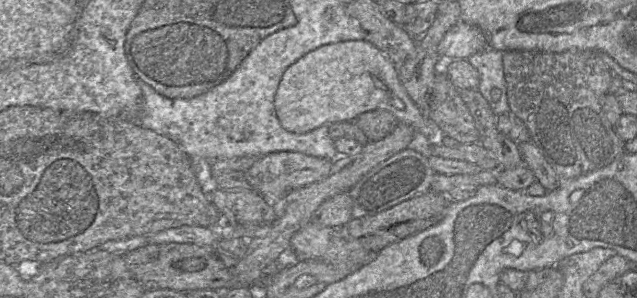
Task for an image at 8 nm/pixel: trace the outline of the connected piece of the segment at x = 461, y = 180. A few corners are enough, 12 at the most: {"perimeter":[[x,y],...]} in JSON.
{"perimeter":[[486,170],[476,175],[435,173],[430,191],[460,202],[480,187],[497,184]]}

